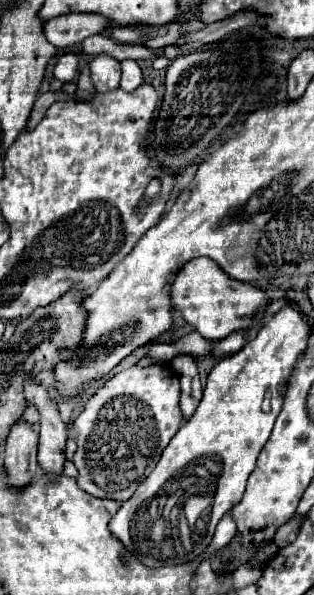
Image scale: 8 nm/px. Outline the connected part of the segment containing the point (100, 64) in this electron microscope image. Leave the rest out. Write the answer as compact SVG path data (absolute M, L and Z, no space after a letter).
M96 55L90 61L90 75L96 93L114 91L120 87L120 61L110 55Z

